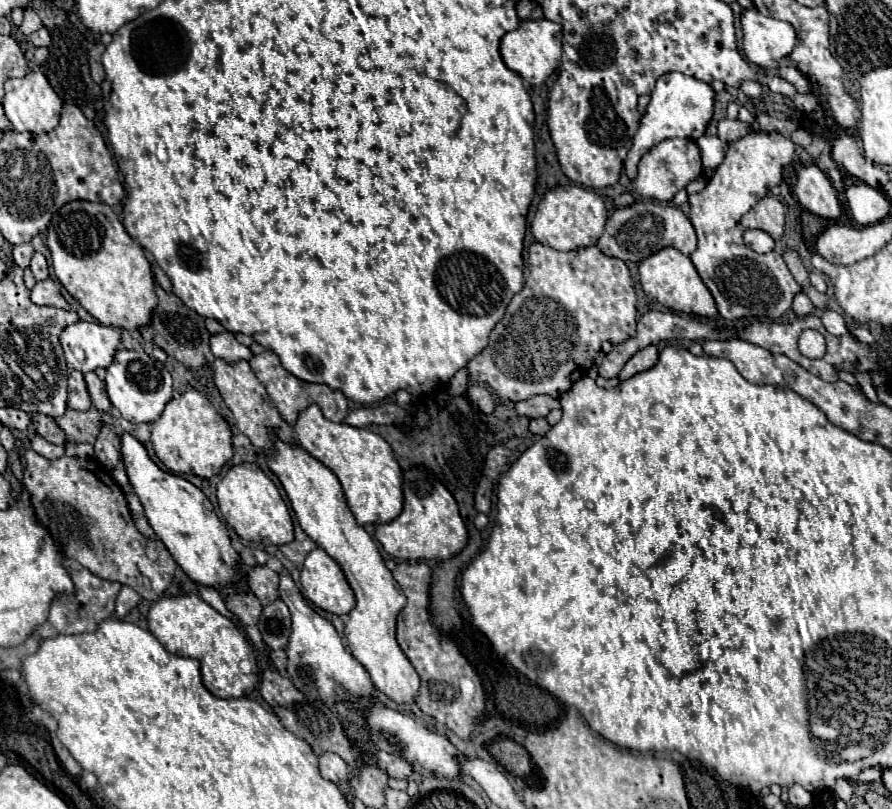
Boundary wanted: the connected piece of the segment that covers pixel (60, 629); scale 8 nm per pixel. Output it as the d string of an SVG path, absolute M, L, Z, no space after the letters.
M70 568L68 572L74 582L74 592L72 594L60 592L54 598L48 620L36 628L36 634L44 640L54 638L54 634L84 634L86 630L96 630L102 620L114 616L114 602L122 584L112 580L102 580L86 568Z

